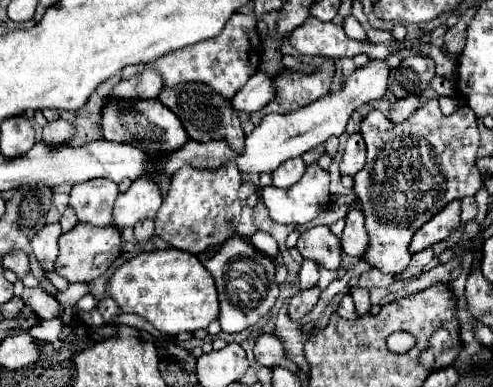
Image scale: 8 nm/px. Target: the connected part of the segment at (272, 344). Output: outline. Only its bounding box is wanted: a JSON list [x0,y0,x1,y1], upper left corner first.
[255,335,295,371]

